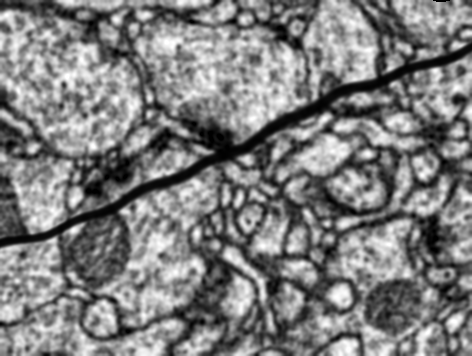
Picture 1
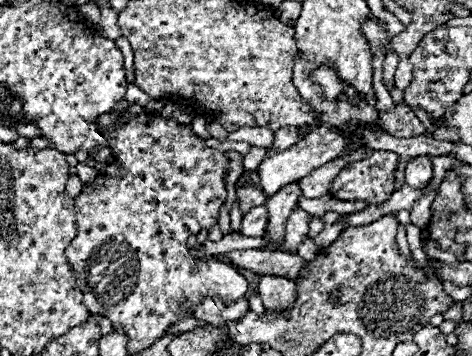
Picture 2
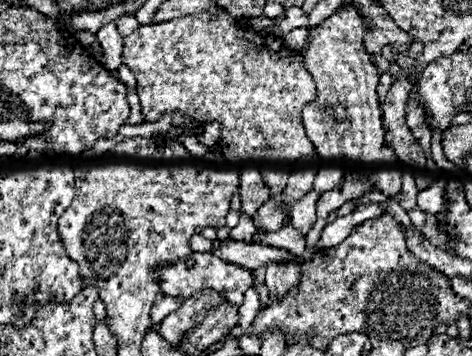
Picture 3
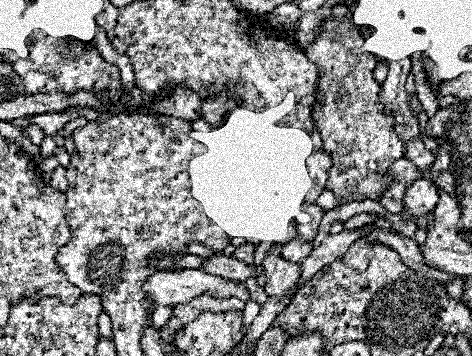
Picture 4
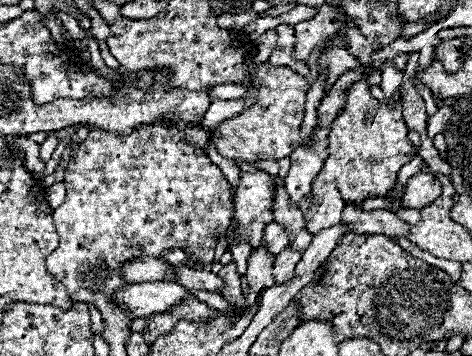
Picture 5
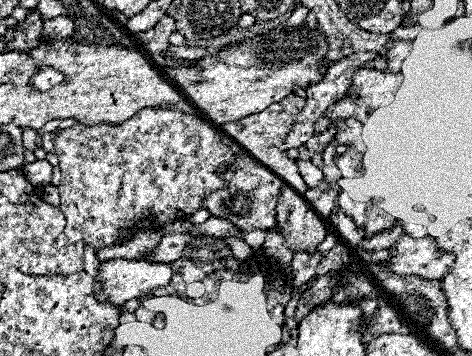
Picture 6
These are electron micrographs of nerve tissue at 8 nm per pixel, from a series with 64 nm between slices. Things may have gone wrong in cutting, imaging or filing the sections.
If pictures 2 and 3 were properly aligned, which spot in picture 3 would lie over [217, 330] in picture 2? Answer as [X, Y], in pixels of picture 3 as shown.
[211, 308]

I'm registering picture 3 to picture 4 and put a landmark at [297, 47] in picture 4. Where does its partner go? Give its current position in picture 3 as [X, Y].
[299, 62]

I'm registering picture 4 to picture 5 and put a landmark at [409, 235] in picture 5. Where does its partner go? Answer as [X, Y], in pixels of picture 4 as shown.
[407, 248]

